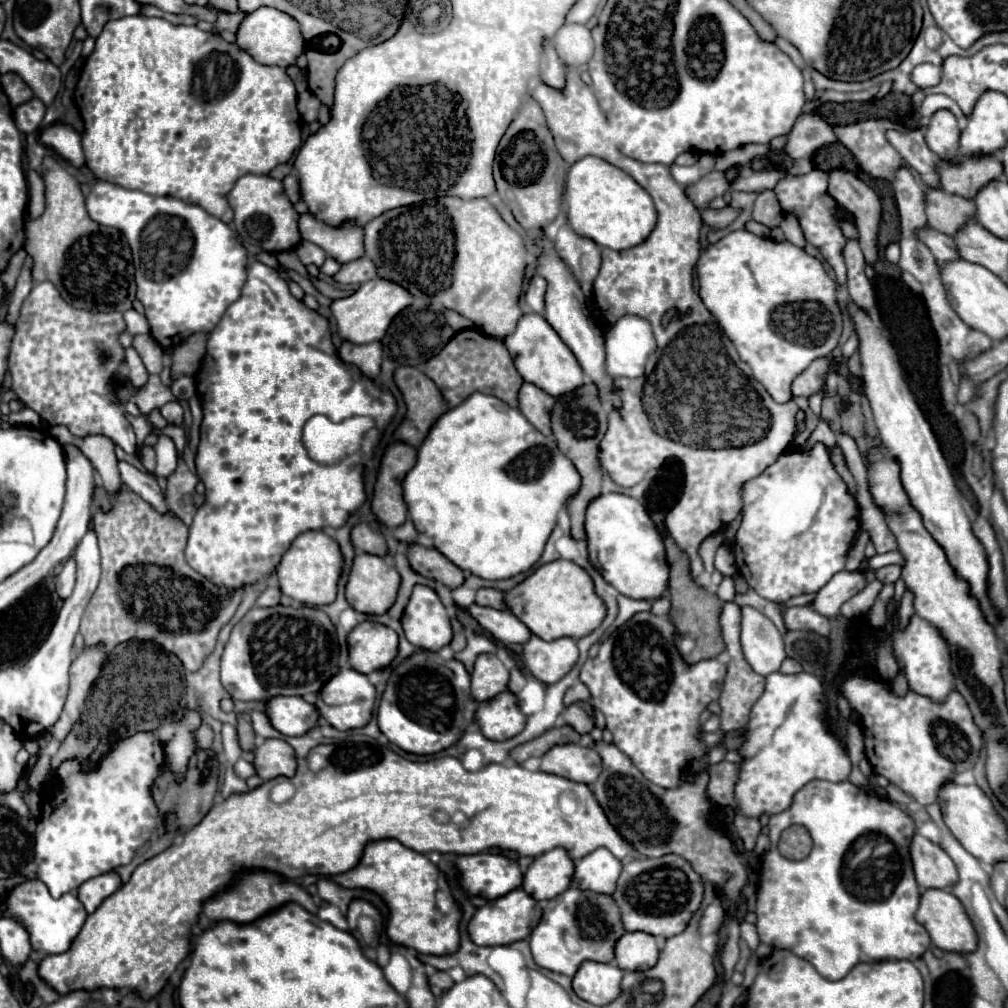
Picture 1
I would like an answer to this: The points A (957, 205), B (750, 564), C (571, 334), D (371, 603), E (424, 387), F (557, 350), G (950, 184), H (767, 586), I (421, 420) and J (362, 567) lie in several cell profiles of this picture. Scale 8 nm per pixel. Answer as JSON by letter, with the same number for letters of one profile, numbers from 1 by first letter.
{"A":1,"B":2,"C":3,"D":4,"E":5,"F":6,"G":7,"H":2,"I":5,"J":4}

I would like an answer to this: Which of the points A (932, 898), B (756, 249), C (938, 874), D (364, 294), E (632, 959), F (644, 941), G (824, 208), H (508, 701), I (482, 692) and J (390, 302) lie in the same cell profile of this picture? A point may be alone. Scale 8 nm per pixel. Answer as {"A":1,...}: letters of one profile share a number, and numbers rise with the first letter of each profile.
{"A":1,"B":2,"C":3,"D":4,"E":5,"F":5,"G":6,"H":7,"I":8,"J":4}

